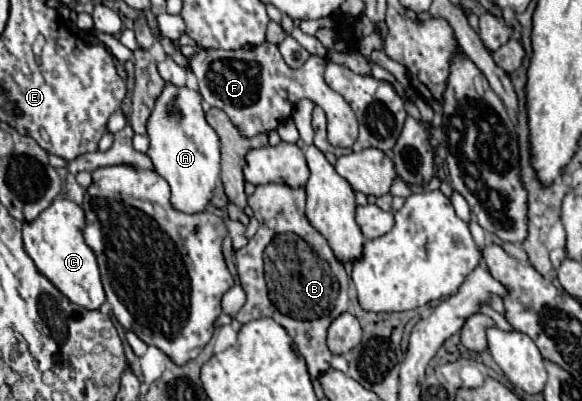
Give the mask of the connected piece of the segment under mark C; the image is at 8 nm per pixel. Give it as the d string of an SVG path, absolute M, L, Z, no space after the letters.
M56 197L48 209L44 209L34 221L24 223L24 247L36 263L38 271L46 275L72 303L86 309L100 309L106 301L100 283L100 271L94 251L86 245L84 237L84 211L80 205L66 197Z

